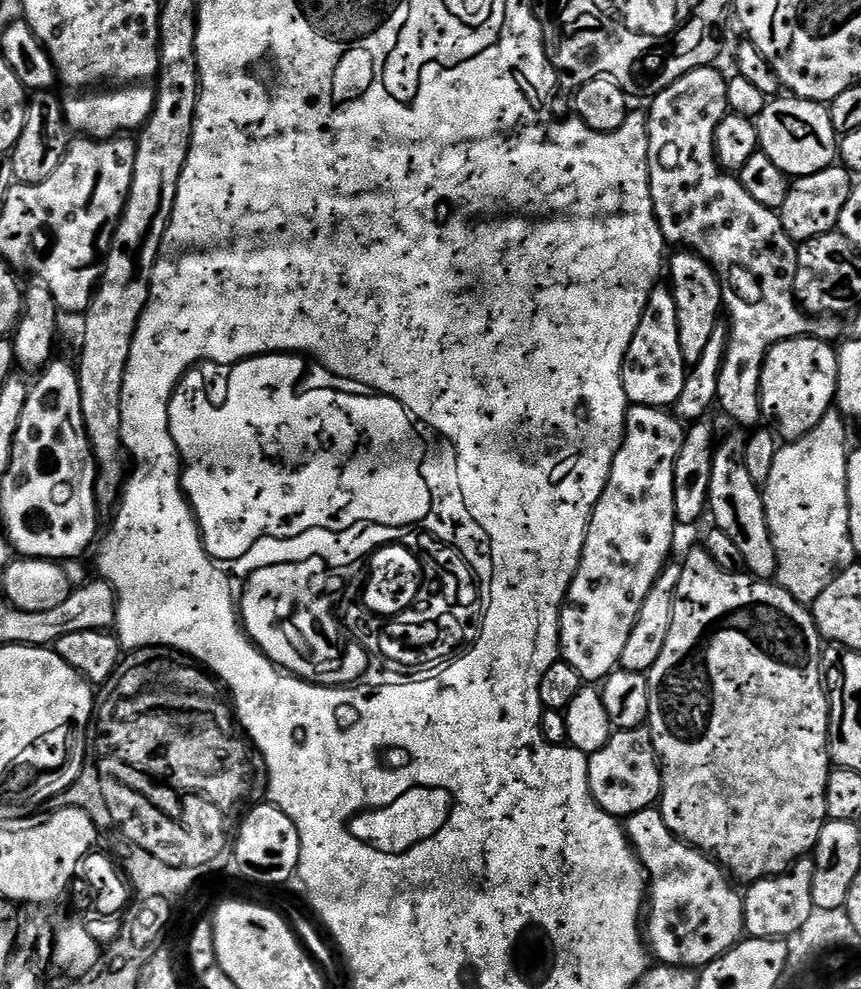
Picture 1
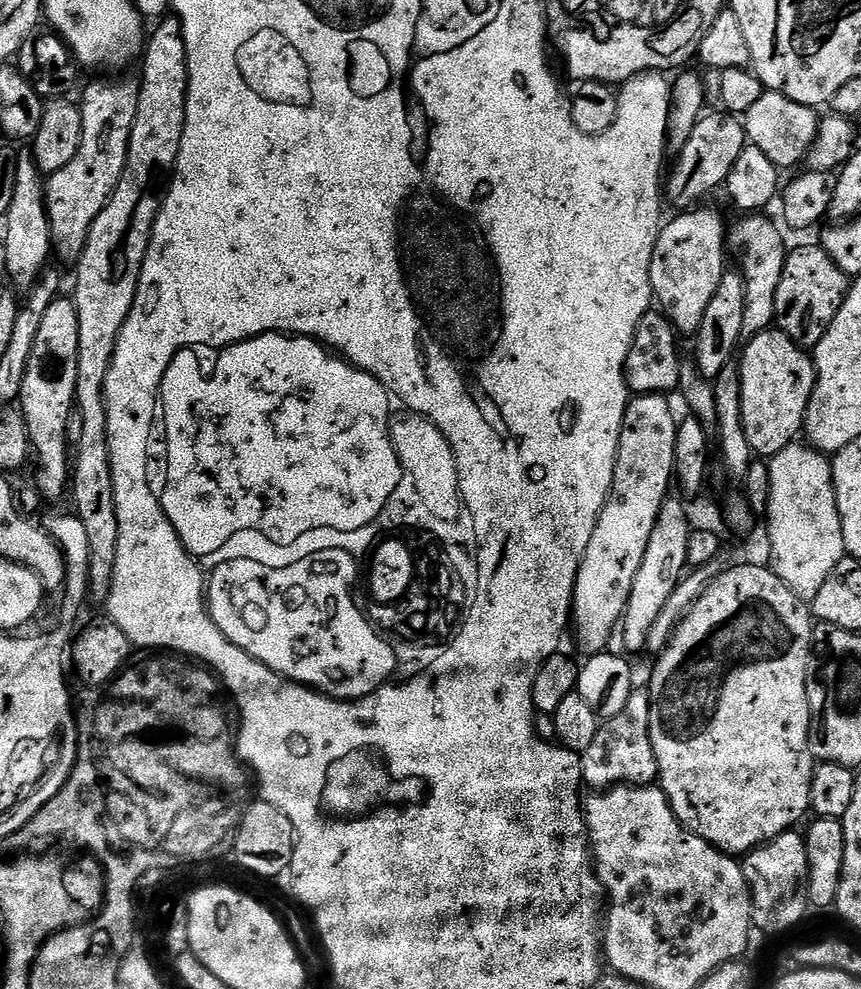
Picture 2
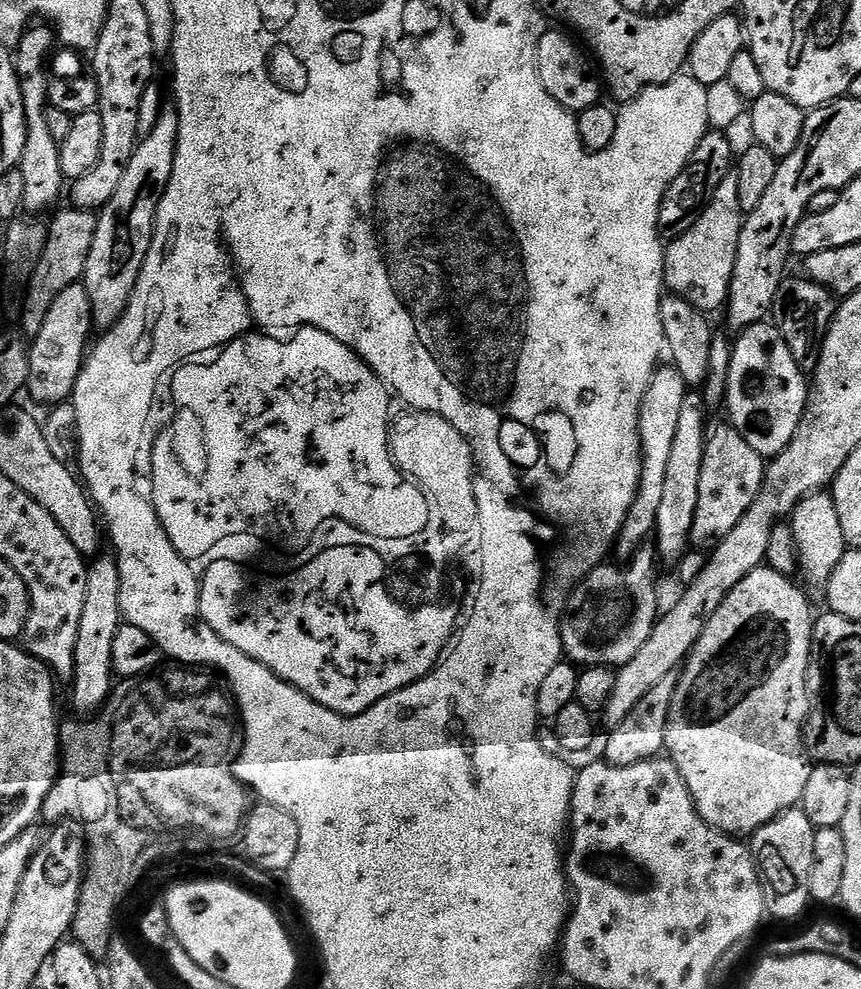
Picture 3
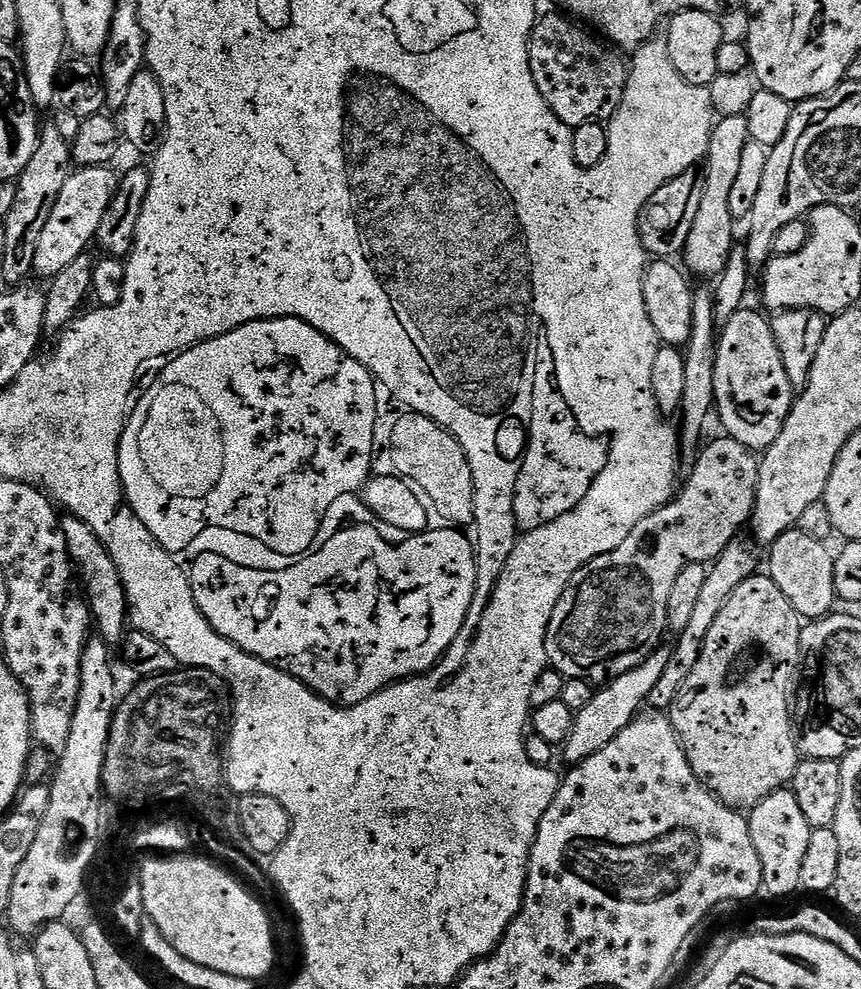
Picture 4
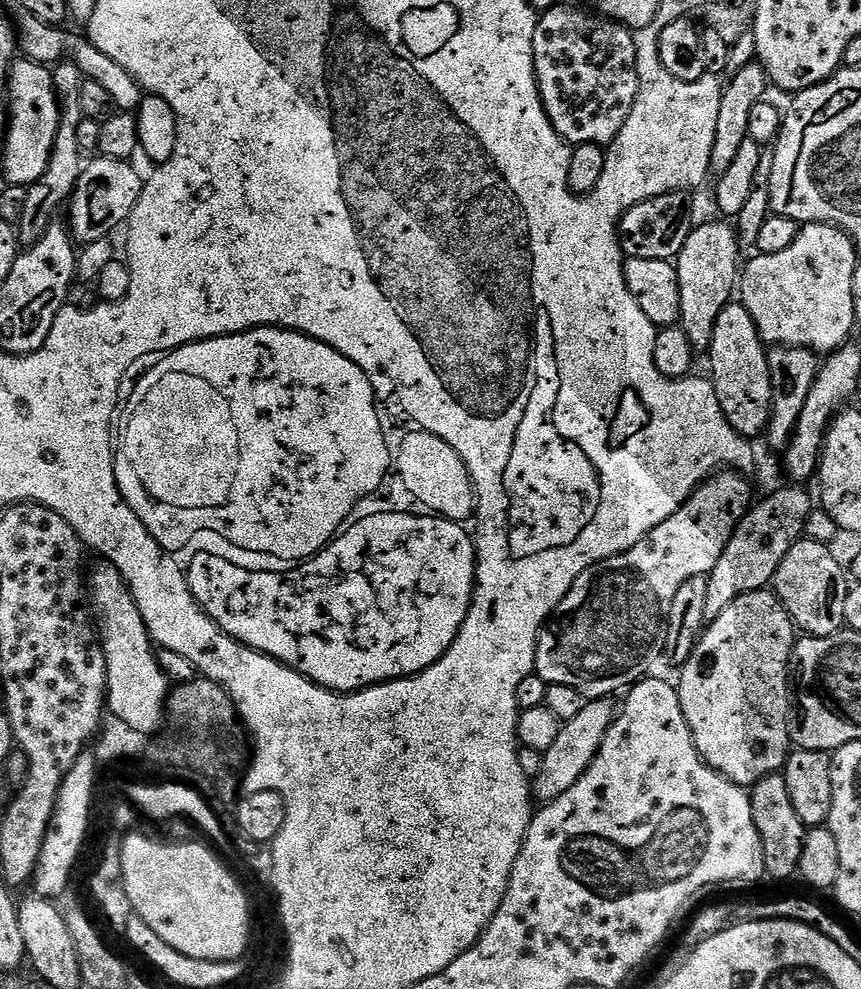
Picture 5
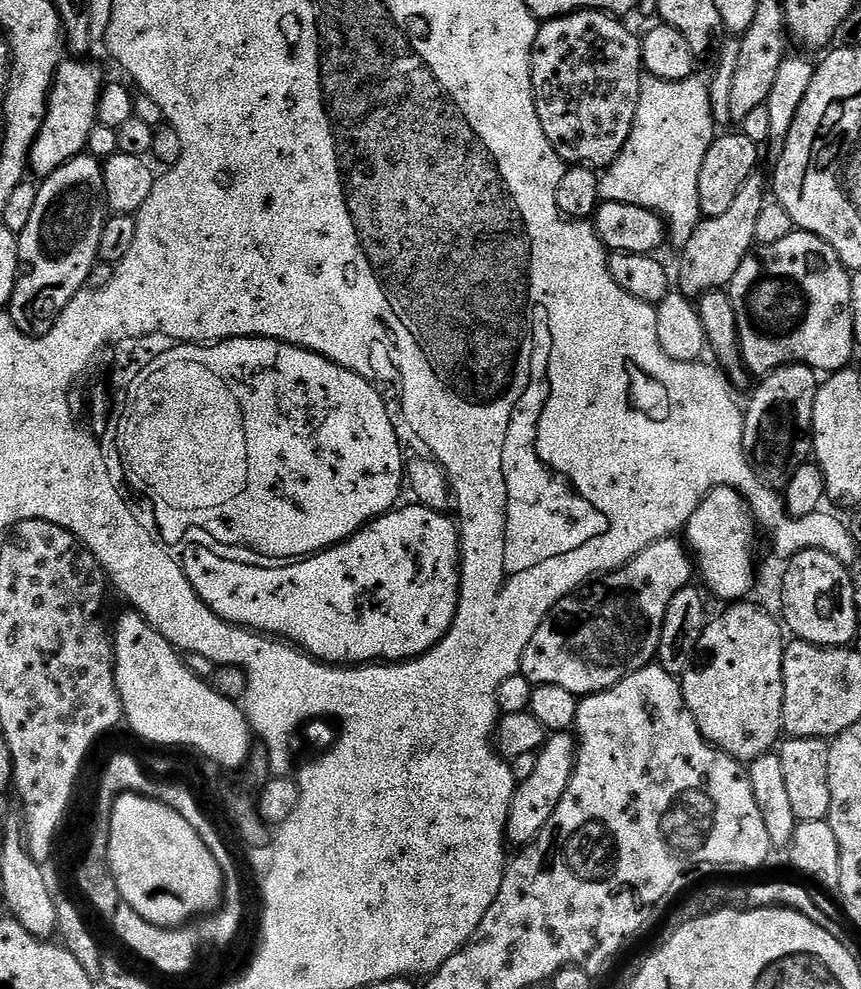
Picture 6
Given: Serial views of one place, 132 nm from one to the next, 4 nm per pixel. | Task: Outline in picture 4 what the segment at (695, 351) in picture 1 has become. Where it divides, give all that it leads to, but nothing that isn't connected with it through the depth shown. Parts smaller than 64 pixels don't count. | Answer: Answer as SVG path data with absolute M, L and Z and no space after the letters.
M747 115L726 117L712 129L708 152L702 164L704 174L702 202L698 206L698 215L694 217L694 226L690 226L690 238L686 238L686 246L682 253L682 261L684 260L685 264L683 267L693 277L696 275L719 278L730 258L734 247L732 239L736 236L737 228L730 214L730 189L738 179L742 150L746 150L749 139Z

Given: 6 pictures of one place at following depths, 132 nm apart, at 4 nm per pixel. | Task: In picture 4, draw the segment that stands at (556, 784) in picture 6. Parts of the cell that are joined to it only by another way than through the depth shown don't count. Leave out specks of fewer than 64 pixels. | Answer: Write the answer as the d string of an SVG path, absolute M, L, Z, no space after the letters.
M661 646L642 666L627 671L626 674L609 681L607 686L601 687L593 693L590 702L580 712L575 713L570 738L566 738L566 742L562 746L562 752L569 760L569 765L578 765L586 758L598 754L598 750L610 746L610 742L614 742L614 738L618 738L618 734L622 734L622 730L626 730L626 726L639 715L640 706L643 703L646 704L651 697L654 686L658 684L658 680L665 673L666 666L671 660L671 649Z

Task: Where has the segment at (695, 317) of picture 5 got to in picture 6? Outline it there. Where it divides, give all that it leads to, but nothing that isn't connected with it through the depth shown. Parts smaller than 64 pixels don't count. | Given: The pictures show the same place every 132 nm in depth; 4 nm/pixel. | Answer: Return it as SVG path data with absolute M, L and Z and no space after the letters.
M760 174L746 178L746 186L738 190L738 198L730 205L726 214L718 214L718 218L701 219L693 232L693 236L686 242L679 253L680 256L680 284L679 291L689 298L699 298L705 292L727 289L732 283L734 274L738 274L738 266L753 251L756 244L754 229L758 223L758 214L762 214L766 197L766 180Z

